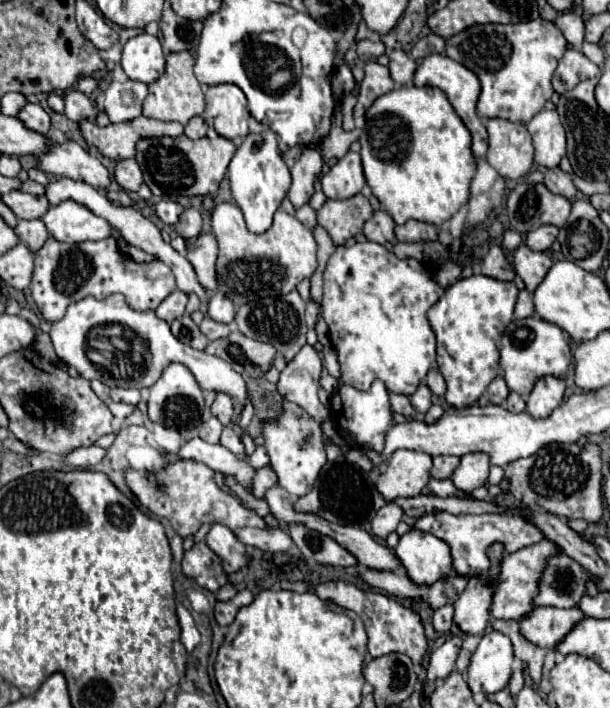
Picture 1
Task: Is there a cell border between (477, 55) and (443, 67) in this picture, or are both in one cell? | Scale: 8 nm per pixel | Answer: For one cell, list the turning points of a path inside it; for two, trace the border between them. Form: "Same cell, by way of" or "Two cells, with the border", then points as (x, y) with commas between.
Two cells, with the border (445, 53), (452, 60), (460, 62), (460, 64), (463, 64), (468, 70), (472, 70), (478, 76), (481, 92), (477, 101), (477, 113), (485, 121)

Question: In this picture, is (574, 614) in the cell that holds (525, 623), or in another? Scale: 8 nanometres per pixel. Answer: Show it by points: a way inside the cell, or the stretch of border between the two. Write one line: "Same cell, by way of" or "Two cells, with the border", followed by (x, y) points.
Same cell, by way of (529, 627), (550, 637)

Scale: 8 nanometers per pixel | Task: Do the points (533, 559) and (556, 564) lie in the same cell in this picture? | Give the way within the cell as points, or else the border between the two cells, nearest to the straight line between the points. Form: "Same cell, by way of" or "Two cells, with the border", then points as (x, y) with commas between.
Two cells, with the border (532, 600), (537, 594), (537, 581), (540, 581), (541, 571), (545, 568), (545, 557), (548, 557), (551, 553), (556, 553), (557, 549), (559, 549)

